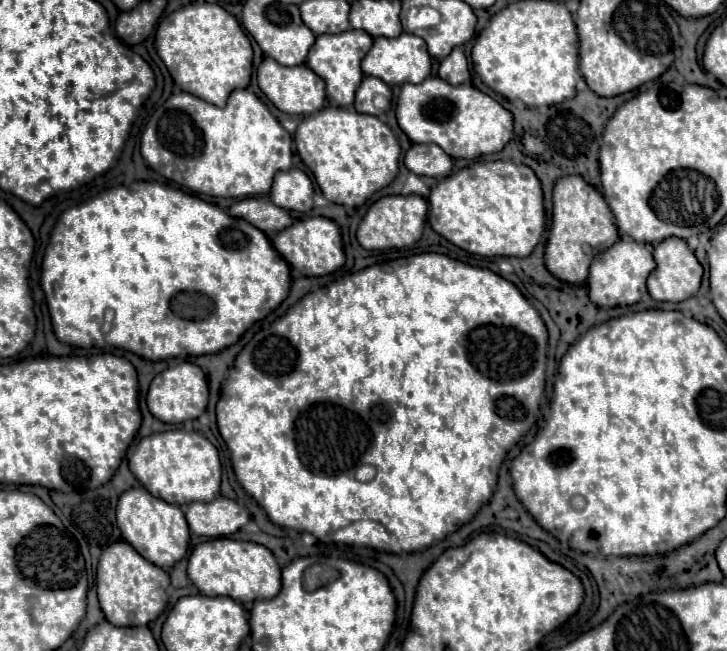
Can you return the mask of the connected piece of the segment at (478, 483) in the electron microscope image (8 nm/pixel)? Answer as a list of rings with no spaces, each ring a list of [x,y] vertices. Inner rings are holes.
[[[440,253],[394,259],[384,265],[372,265],[358,273],[347,274],[304,295],[284,317],[274,321],[268,329],[258,331],[250,343],[244,345],[240,351],[240,363],[236,357],[228,371],[228,379],[222,385],[222,393],[216,403],[218,431],[230,451],[232,467],[240,485],[250,497],[256,499],[256,503],[268,513],[270,521],[278,527],[310,533],[324,543],[364,545],[386,553],[420,551],[468,523],[492,497],[498,467],[506,451],[516,445],[536,421],[544,393],[546,343],[548,333],[538,311],[510,281],[490,269],[472,267]],[[366,463],[374,465],[378,473],[372,481],[360,483],[354,479],[354,473]]]

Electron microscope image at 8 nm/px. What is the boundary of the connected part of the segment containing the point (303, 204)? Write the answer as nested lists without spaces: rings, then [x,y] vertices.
[[[290,169],[280,175],[276,175],[276,183],[272,185],[270,199],[278,207],[284,207],[286,211],[298,211],[306,213],[312,209],[312,181],[308,175],[300,169]]]

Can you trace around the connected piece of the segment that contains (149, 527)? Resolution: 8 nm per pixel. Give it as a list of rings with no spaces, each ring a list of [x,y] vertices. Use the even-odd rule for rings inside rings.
[[[144,487],[128,489],[120,495],[116,505],[116,523],[120,527],[122,539],[130,543],[140,555],[144,555],[144,559],[158,567],[170,569],[188,551],[190,529],[182,509],[178,505],[170,505],[158,497],[152,497]]]

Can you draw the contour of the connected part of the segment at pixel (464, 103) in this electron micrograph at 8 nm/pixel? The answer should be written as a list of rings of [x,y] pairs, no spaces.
[[[428,77],[416,85],[404,83],[396,103],[396,119],[412,143],[436,143],[454,159],[498,153],[512,137],[512,115],[498,101],[470,83],[454,87],[438,77]]]

